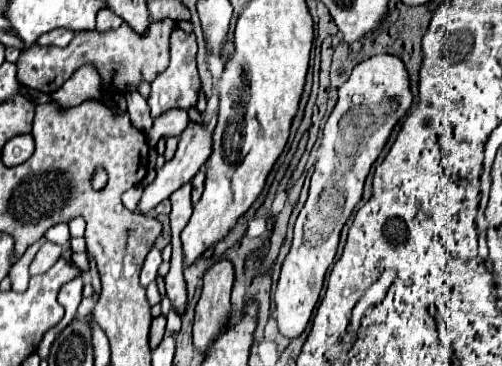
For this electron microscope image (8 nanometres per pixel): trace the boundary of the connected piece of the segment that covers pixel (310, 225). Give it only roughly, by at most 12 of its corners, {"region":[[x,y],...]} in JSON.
{"region":[[394,55],[338,89],[274,293],[306,329],[340,231],[410,105]]}

